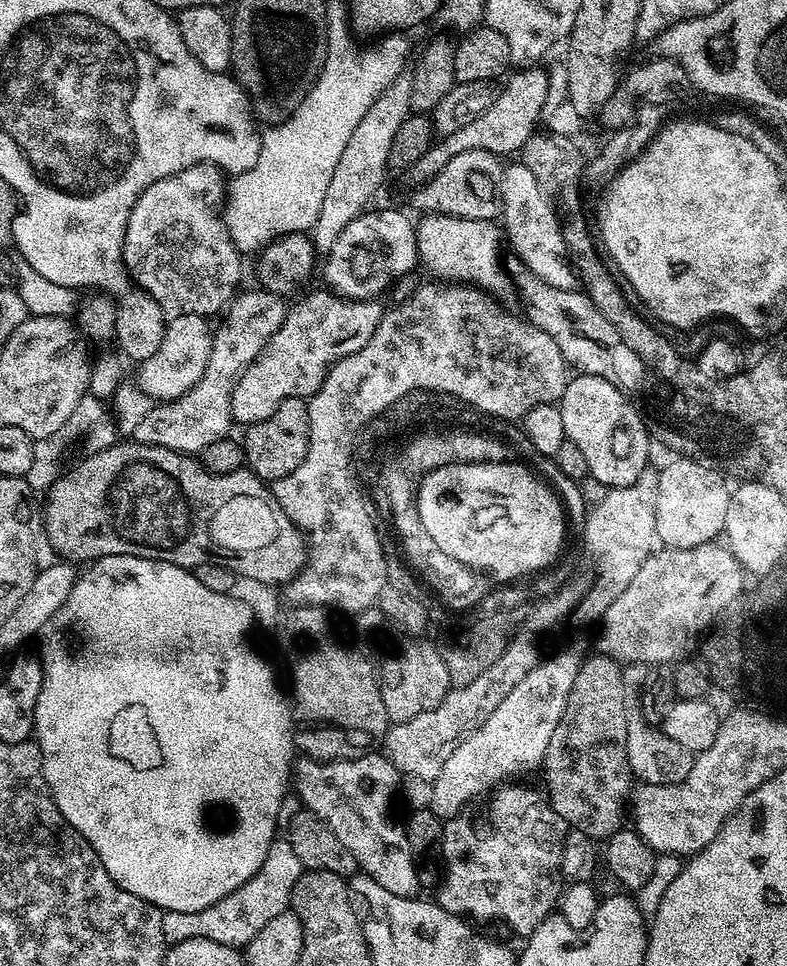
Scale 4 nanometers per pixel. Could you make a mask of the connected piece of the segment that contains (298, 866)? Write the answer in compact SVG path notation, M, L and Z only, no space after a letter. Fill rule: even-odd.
M277 838L272 841L270 850L267 851L266 858L262 866L246 882L232 891L225 898L220 899L205 910L198 911L168 911L163 916L163 934L167 943L180 943L182 941L202 938L218 942L219 944L230 945L232 947L243 947L255 937L270 920L273 920L278 914L285 912L291 905L291 900L295 895L295 888L298 881L304 873L304 867L301 860L294 853L291 843L284 838Z

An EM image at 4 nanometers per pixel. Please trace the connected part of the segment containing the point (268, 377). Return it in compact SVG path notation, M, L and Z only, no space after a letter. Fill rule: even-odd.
M331 290L323 291L302 297L297 308L289 307L280 329L269 338L256 361L236 379L232 418L237 425L257 424L270 418L286 398L314 395L337 360L362 350L376 337L378 326L385 319L379 299L354 300Z

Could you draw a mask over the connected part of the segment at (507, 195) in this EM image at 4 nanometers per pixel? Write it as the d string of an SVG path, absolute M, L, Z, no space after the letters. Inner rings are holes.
M522 162L503 169L498 194L504 210L502 224L512 244L513 255L547 285L558 289L576 288L578 276L574 264L568 257L567 246L562 240L561 219L553 201L544 194L543 184L536 173Z

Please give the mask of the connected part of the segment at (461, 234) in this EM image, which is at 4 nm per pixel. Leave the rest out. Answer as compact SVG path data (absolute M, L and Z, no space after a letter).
M428 214L423 219L421 224L415 225L419 263L422 268L424 264L426 271L433 272L437 281L470 284L497 298L504 298L507 292L513 291L502 260L500 264L502 228L499 223L492 224L491 219L471 220L439 214Z

